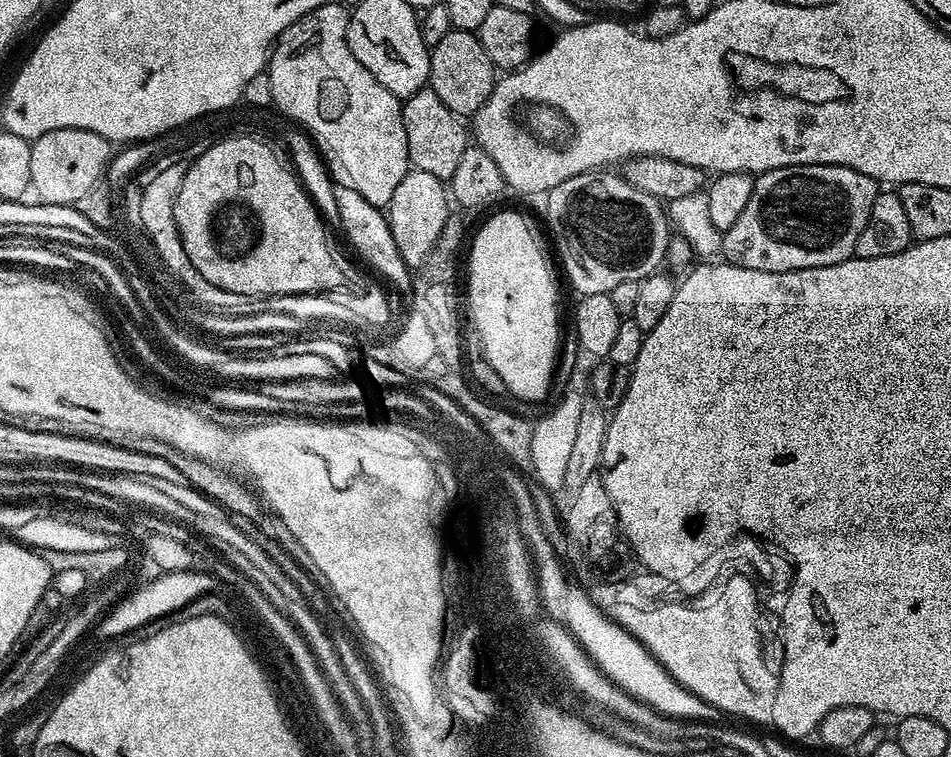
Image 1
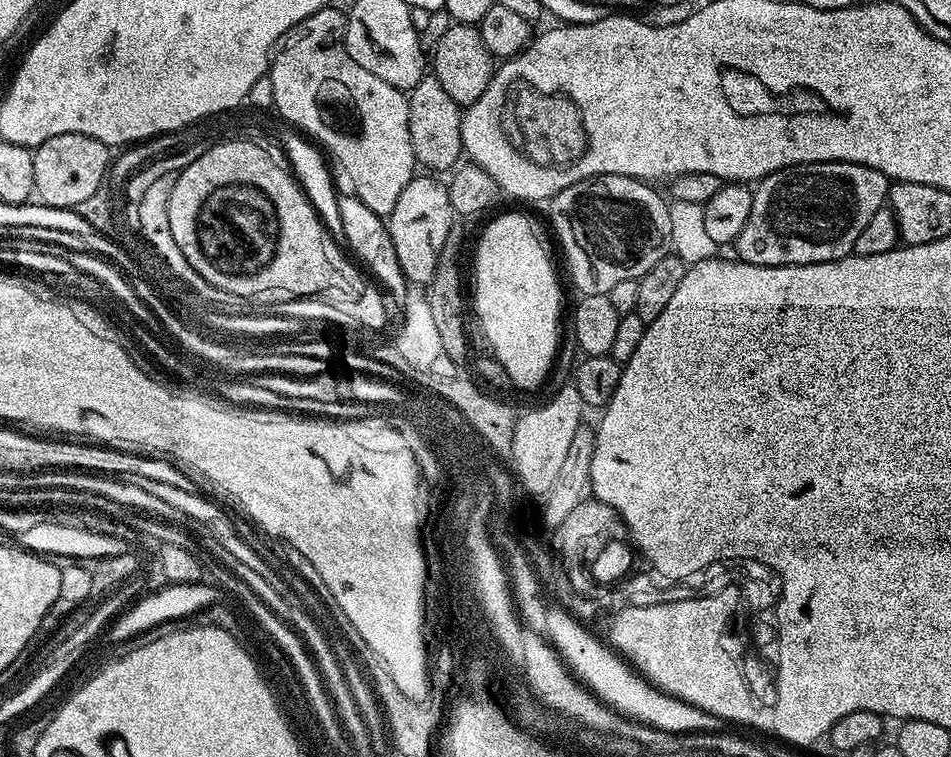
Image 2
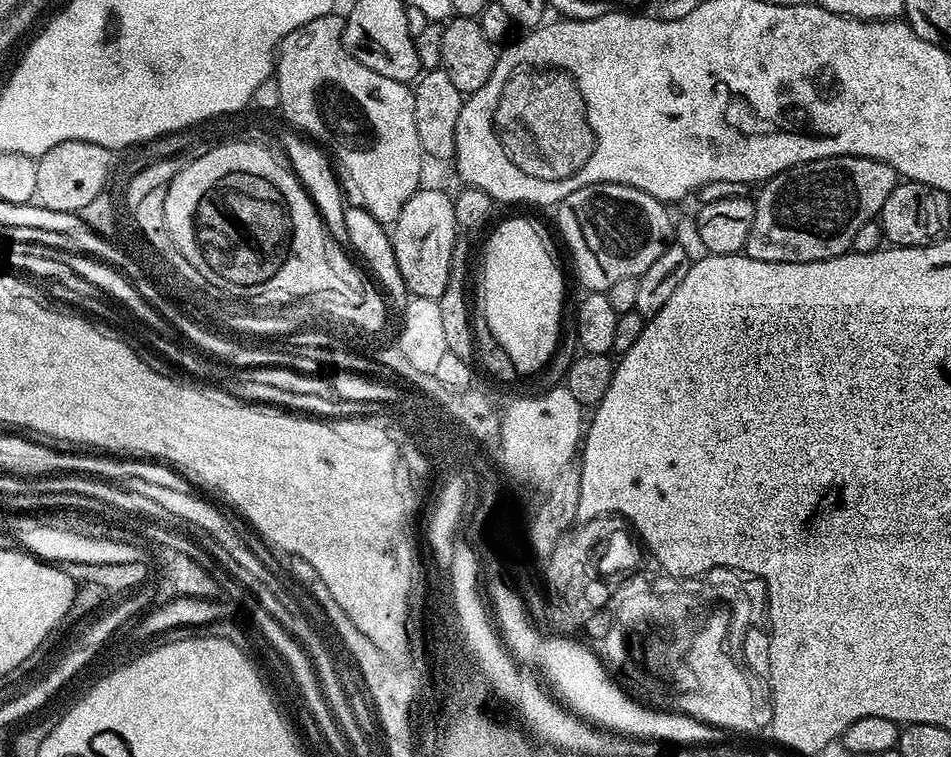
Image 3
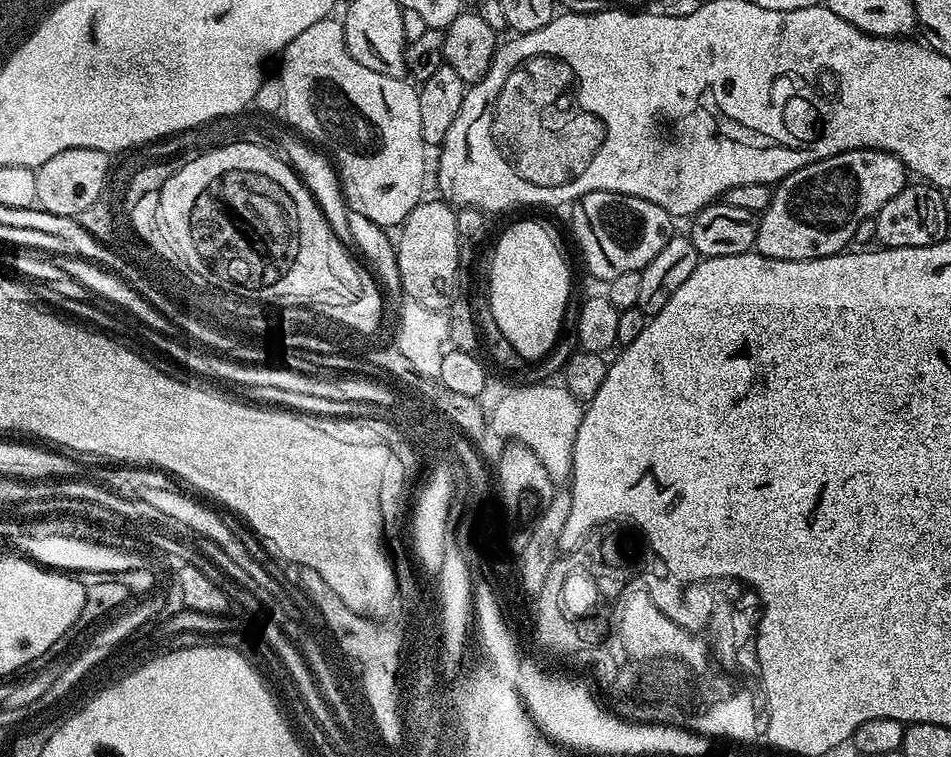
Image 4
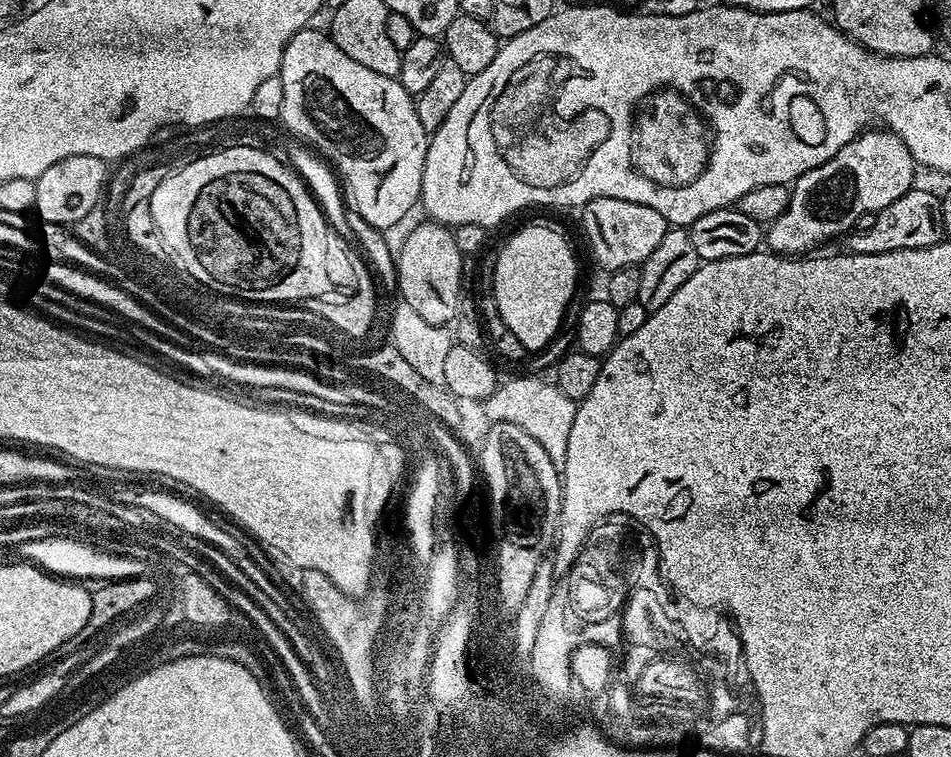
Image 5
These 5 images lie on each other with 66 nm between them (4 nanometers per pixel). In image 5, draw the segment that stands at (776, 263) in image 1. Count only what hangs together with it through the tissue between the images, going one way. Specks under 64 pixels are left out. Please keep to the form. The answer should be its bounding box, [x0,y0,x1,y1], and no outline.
[767,130,918,258]

